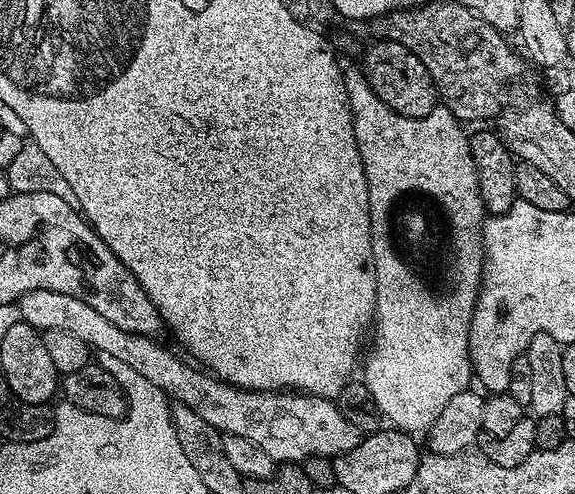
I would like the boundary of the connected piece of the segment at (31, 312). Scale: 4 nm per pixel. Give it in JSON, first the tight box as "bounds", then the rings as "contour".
{"bounds":[17,290,361,464],"contour":[[[34,290],[22,294],[17,305],[20,319],[28,322],[34,330],[69,332],[85,340],[92,351],[99,353],[100,350],[113,361],[120,362],[123,368],[137,372],[137,376],[149,380],[149,384],[162,390],[168,399],[193,408],[205,424],[220,434],[245,436],[245,440],[253,440],[253,444],[257,444],[261,452],[269,452],[277,464],[301,464],[306,458],[334,459],[349,452],[361,441],[361,433],[350,422],[352,419],[332,399],[316,398],[302,392],[242,390],[240,386],[220,382],[198,365],[182,362],[173,351],[155,342],[159,340],[154,337],[125,332],[125,328],[109,324],[109,320],[105,320],[97,308],[89,308],[83,298],[65,296],[52,290]]]}

